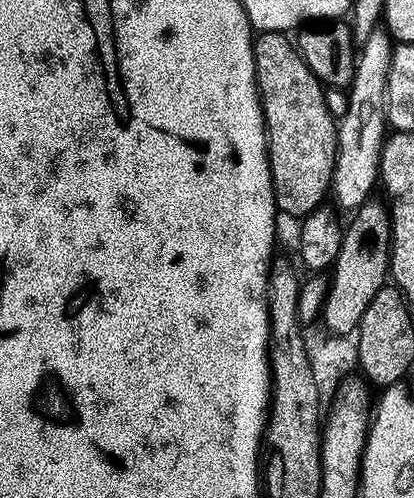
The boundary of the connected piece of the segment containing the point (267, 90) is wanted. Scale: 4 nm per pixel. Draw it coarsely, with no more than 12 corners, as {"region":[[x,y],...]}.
{"region":[[281,31],[253,38],[277,212],[332,186],[337,120]]}

